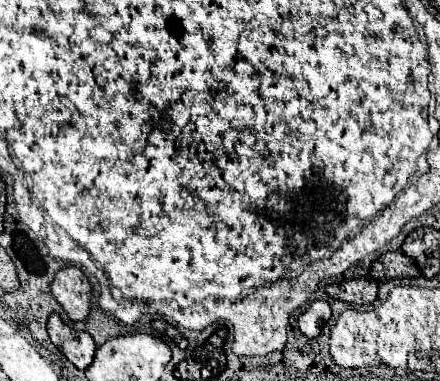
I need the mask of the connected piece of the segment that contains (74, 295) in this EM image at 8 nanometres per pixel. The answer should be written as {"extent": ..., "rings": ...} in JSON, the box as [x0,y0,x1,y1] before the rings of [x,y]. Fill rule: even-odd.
{"extent":[51,269,93,321],"rings":[[[61,269],[51,283],[51,293],[55,295],[57,303],[67,311],[71,321],[85,321],[89,317],[93,287],[81,269]]]}

